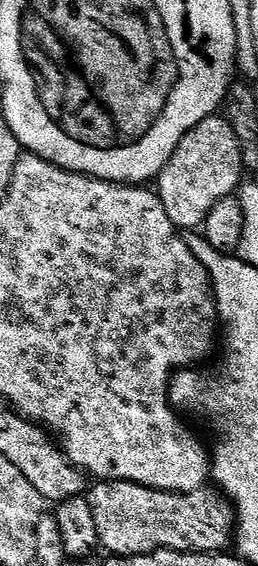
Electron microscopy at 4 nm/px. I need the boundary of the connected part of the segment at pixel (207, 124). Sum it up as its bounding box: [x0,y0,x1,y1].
[158,116,242,232]

